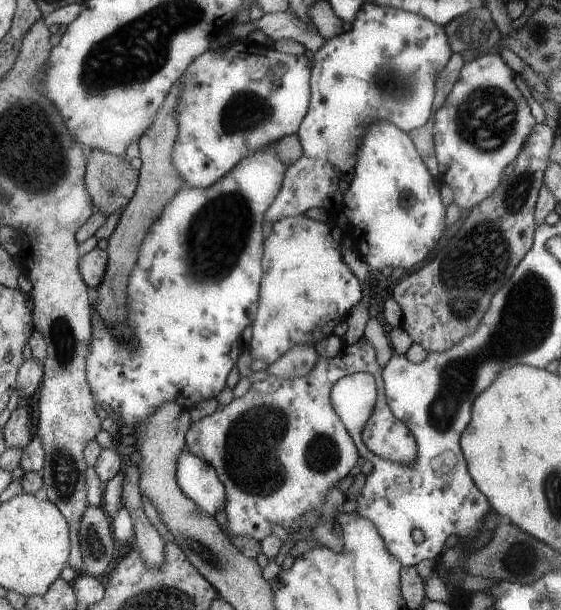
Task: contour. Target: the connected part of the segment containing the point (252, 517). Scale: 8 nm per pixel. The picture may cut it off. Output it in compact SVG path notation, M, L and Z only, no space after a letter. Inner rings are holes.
M364 337L349 346L343 346L332 358L317 357L315 366L304 376L291 380L274 376L252 382L248 390L238 398L232 398L223 409L202 419L192 421L187 429L185 449L192 455L208 462L218 472L220 481L226 489L226 529L231 535L246 535L260 542L266 535L274 535L282 542L289 539L289 534L299 532L293 539L296 543L304 537L312 537L319 547L330 548L333 552L342 551L343 541L332 531L334 511L345 501L337 488L338 481L350 473L356 465L356 448L353 439L342 421L335 414L330 403L331 387L340 378L354 372L369 373L375 383L375 399L370 417L361 429L360 438L372 454L383 460L390 460L404 466L415 465L417 447L411 431L396 417L393 417L385 400L382 389L380 367L376 365L374 349L364 341ZM307 511L314 511L320 518L310 526L303 526L300 517Z

